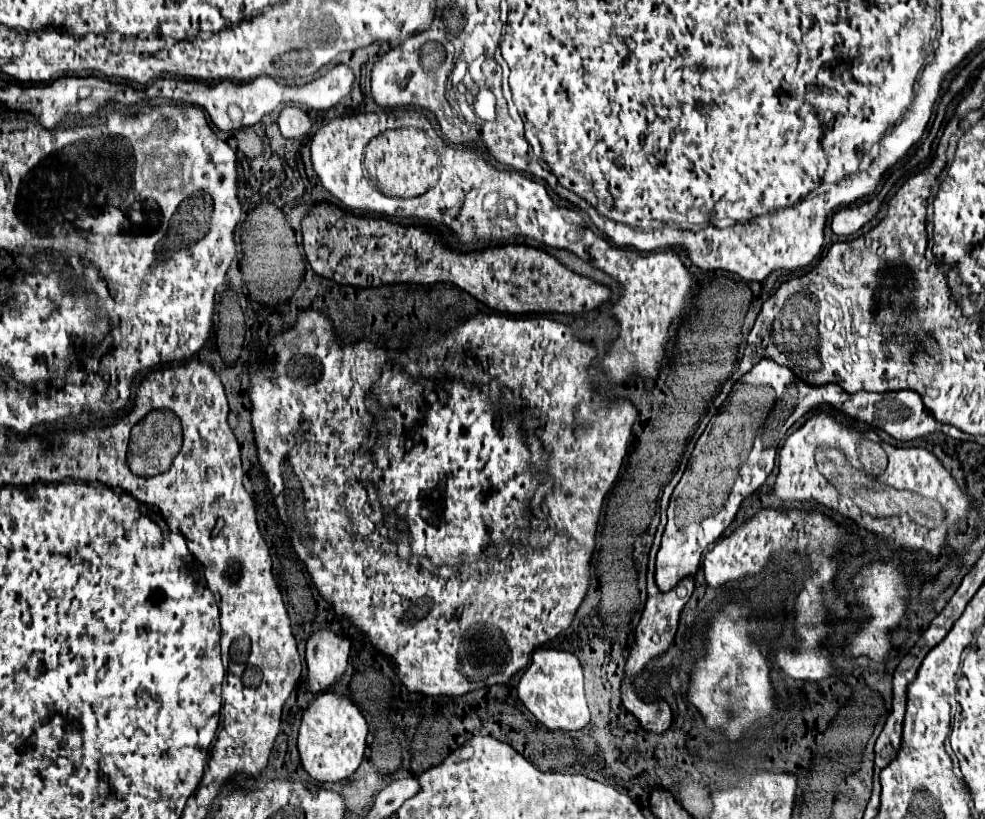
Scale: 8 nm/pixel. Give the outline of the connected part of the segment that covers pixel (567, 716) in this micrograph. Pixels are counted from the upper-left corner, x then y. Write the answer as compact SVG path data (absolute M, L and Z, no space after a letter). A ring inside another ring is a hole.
M538 648L518 683L518 697L524 707L550 731L580 731L590 723L582 667L578 657L568 651Z

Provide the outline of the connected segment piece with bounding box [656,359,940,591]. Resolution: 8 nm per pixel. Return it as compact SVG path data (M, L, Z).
M762 359L752 367L750 373L734 383L730 395L696 441L688 467L672 493L668 505L668 523L656 555L656 583L660 591L670 591L678 581L698 571L702 551L718 541L718 537L732 523L740 503L772 473L776 451L786 431L812 407L822 403L834 407L836 411L840 409L850 419L882 429L900 441L924 437L940 427L915 391L902 389L850 395L838 385L810 387L802 383L790 369L774 363L772 359Z

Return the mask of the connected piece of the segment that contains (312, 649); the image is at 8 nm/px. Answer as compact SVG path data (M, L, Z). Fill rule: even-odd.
M314 631L306 645L308 677L304 693L314 697L316 693L328 691L344 673L350 653L350 641L332 631Z

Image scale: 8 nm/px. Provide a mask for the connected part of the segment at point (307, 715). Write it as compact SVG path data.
M330 693L318 695L316 701L308 705L302 717L298 741L300 763L304 771L320 783L336 783L348 779L364 759L366 735L368 735L366 719L350 699L336 697Z

